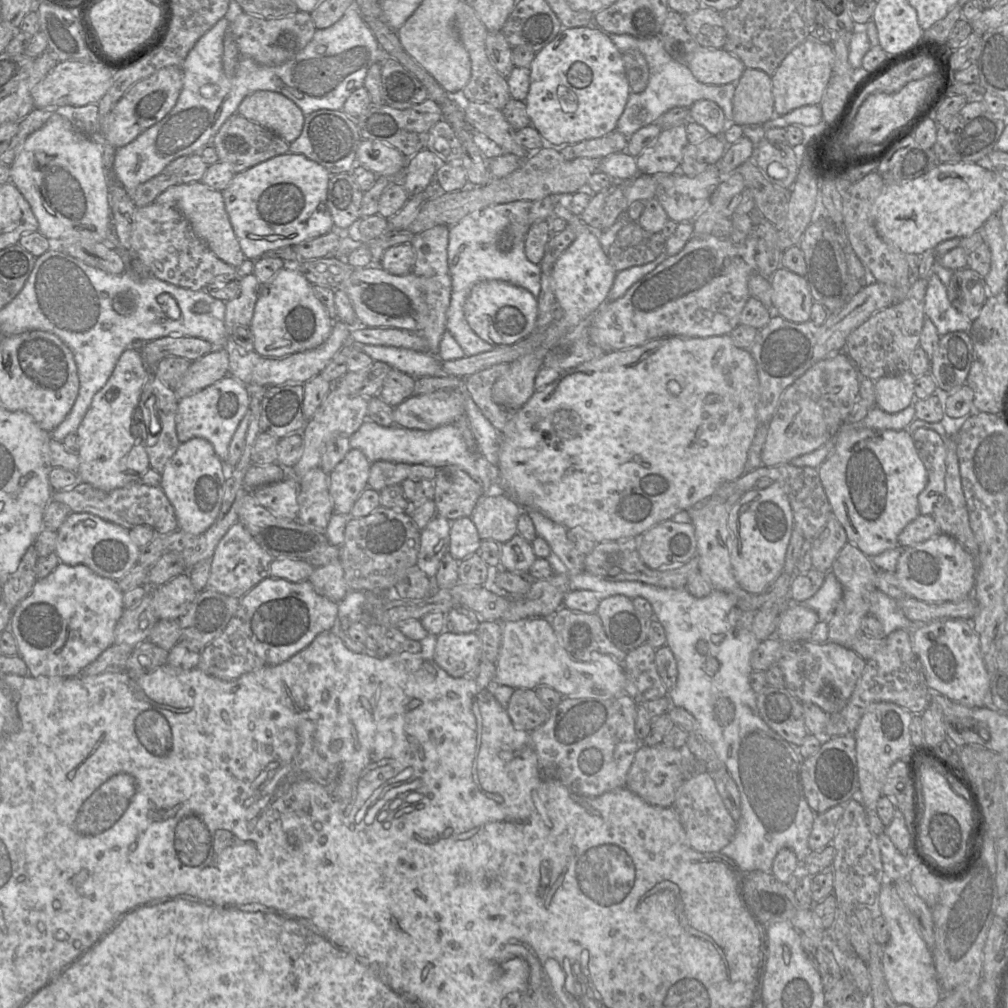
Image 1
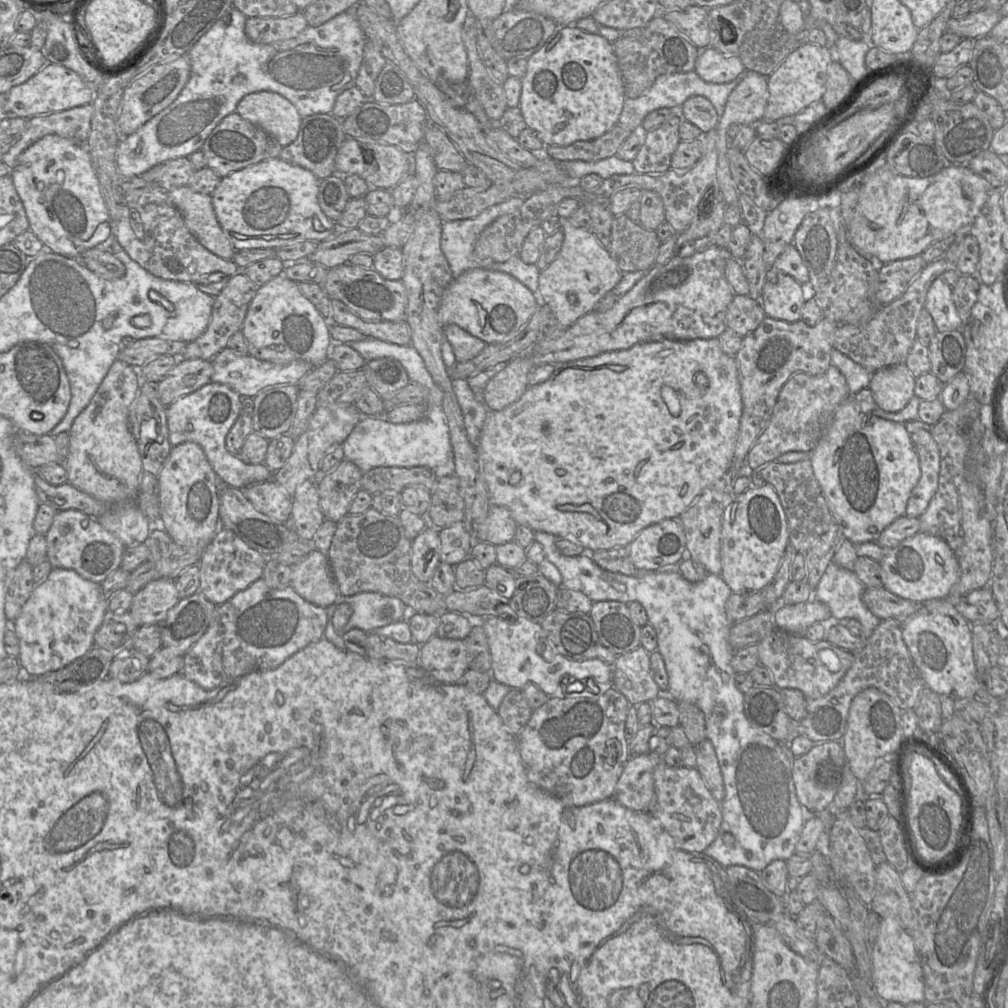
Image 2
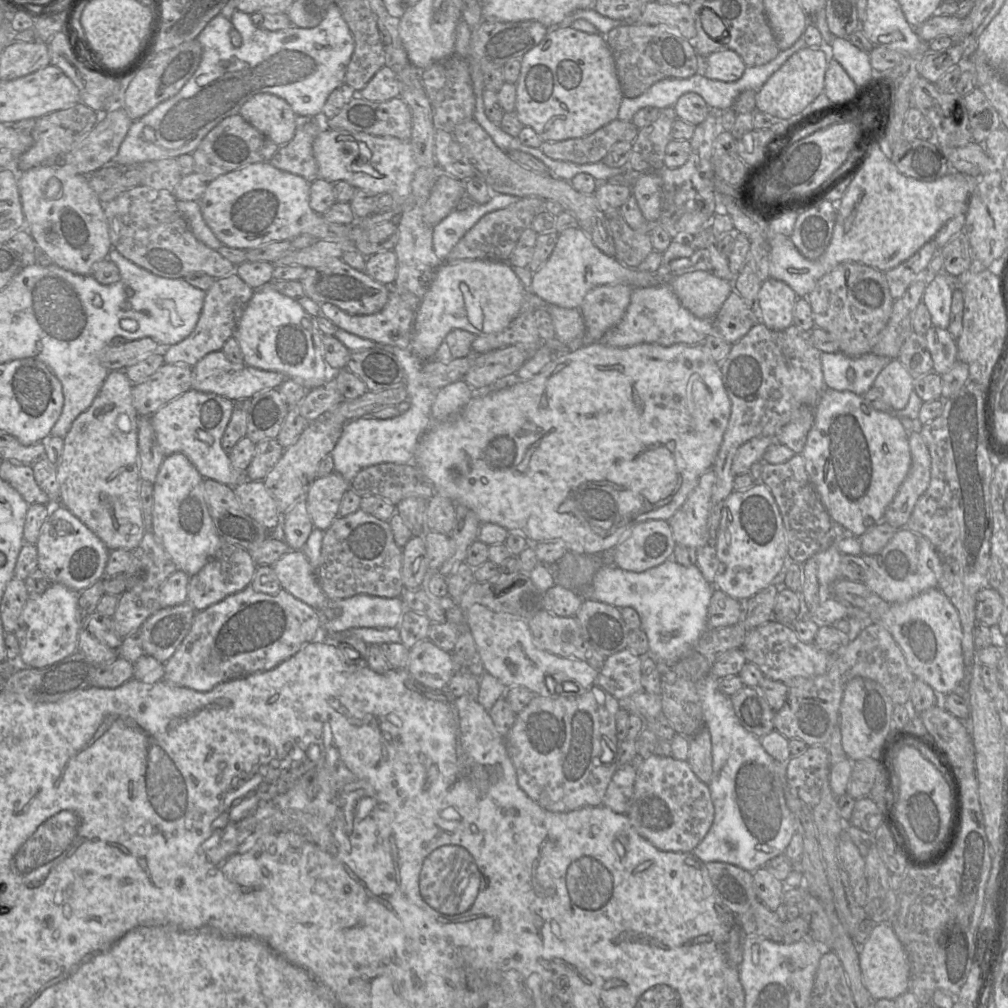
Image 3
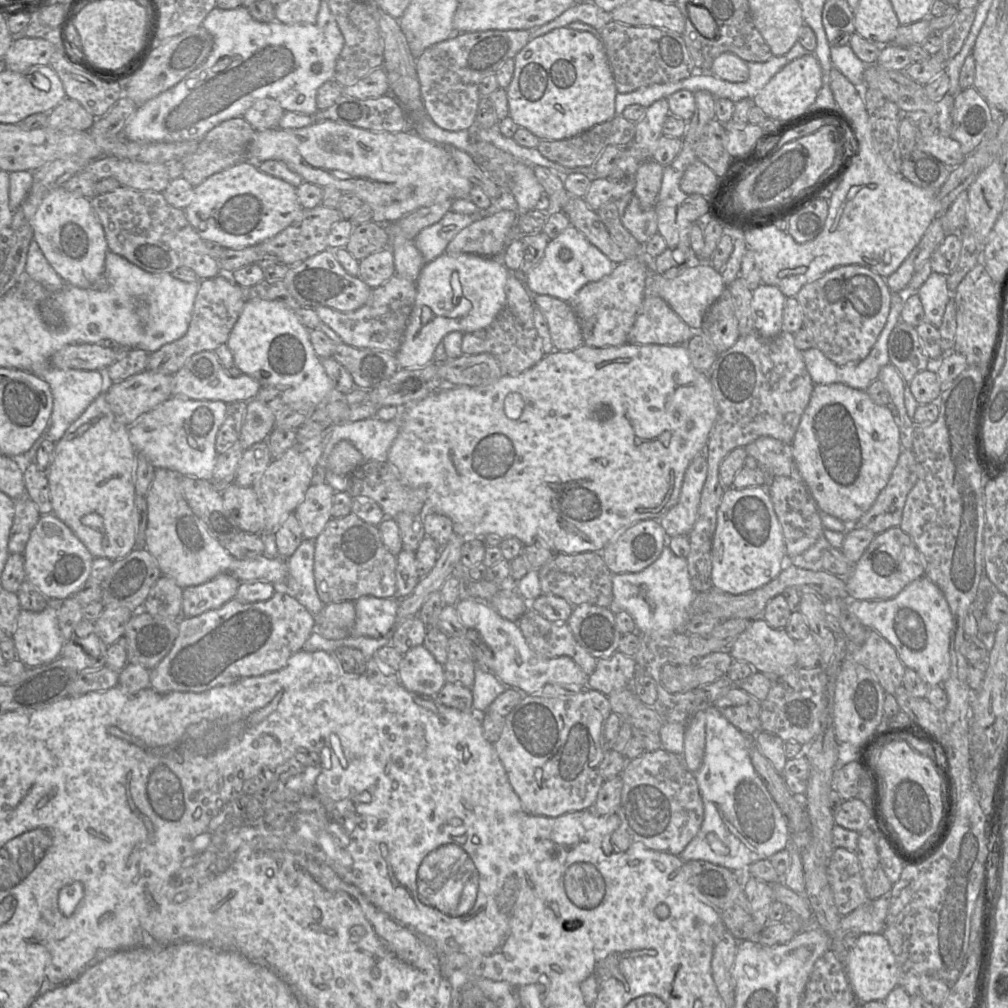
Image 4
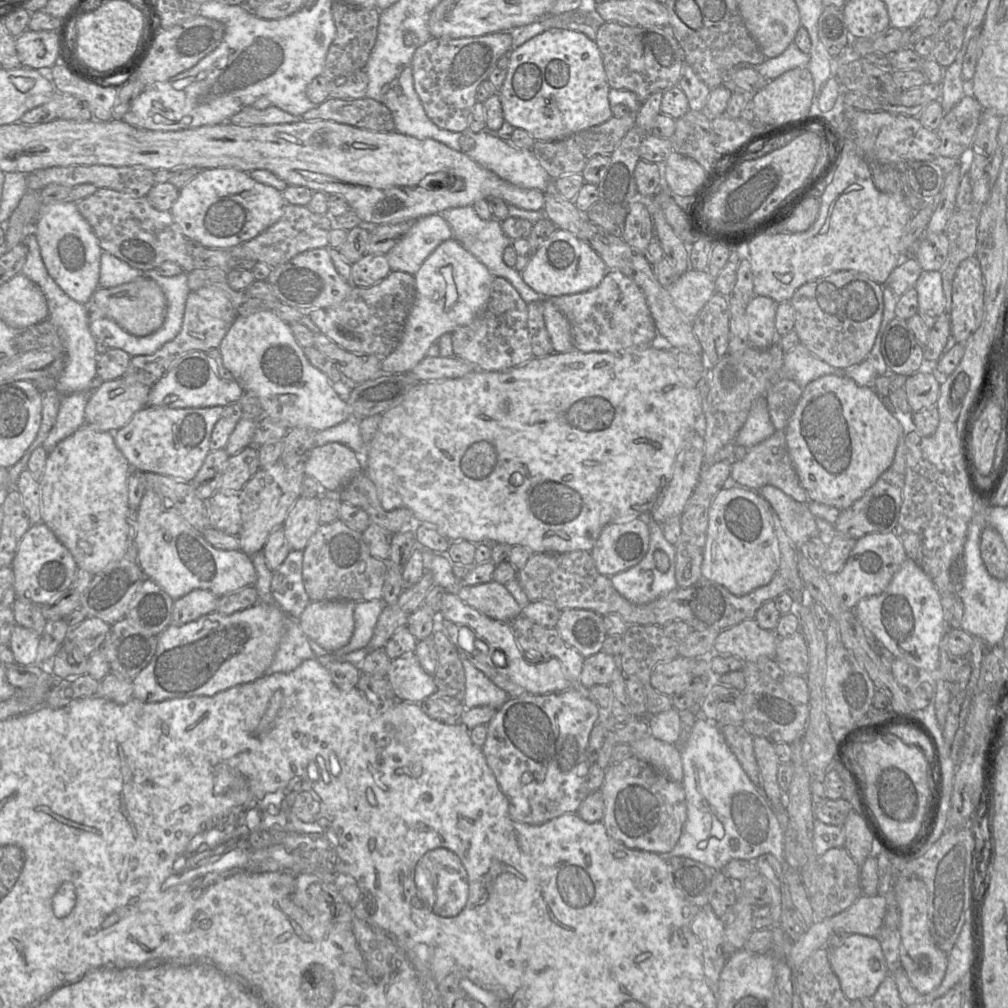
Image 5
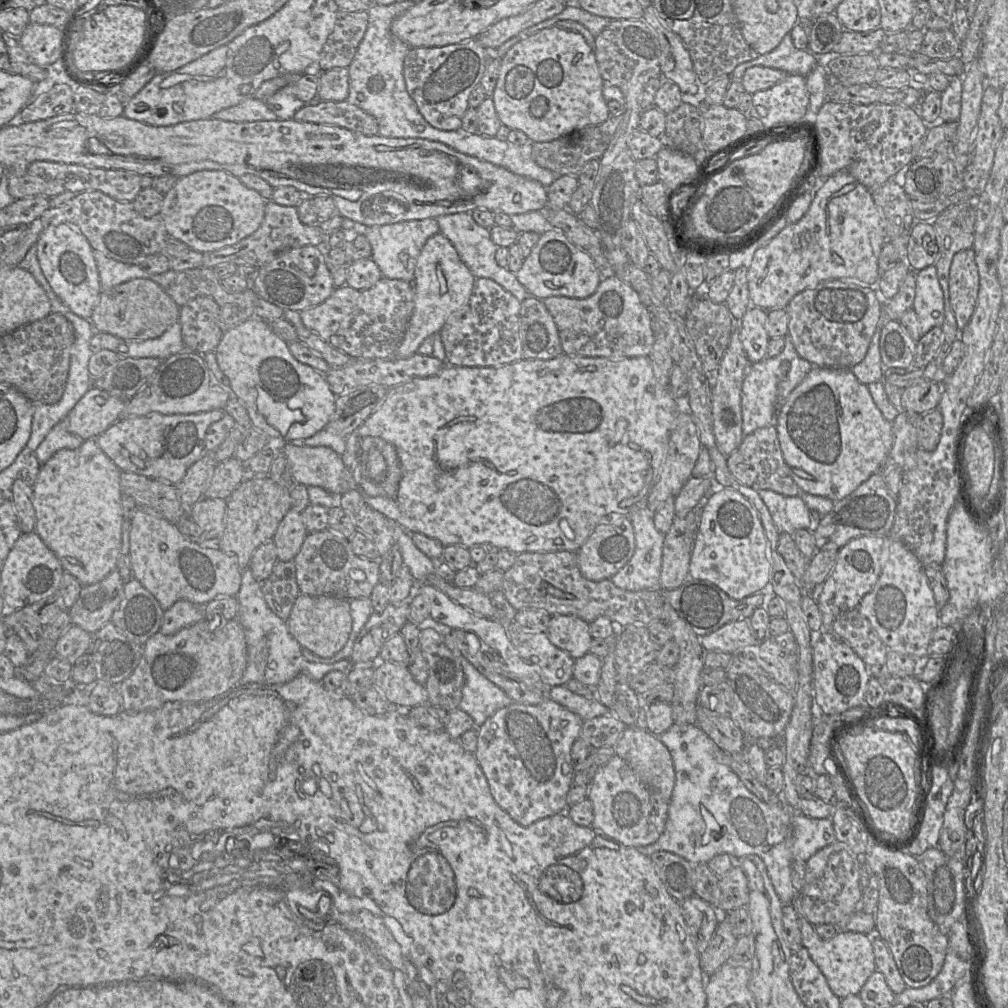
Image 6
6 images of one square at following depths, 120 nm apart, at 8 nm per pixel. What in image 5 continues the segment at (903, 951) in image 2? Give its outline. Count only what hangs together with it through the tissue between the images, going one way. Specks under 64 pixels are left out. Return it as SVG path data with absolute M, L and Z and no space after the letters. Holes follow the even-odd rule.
M849 934L841 946L827 949L831 968L839 980L842 992L850 1001L871 998L889 974L881 945L876 937Z

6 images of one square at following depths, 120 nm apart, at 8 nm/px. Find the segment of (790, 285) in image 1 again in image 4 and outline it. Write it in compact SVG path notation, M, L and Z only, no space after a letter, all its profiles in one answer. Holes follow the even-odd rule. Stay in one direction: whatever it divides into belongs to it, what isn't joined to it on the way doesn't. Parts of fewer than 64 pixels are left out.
M761 284L753 291L754 331L766 338L776 336L782 331L786 298L776 286L772 285Z

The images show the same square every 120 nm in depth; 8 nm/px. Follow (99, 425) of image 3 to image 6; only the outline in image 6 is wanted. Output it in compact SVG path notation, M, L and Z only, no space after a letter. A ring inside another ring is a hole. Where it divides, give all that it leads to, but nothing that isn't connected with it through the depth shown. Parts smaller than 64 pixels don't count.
M94 438L84 440L73 450L57 451L45 464L33 485L33 506L36 513L35 532L59 559L64 571L77 578L82 586L104 579L116 569L122 543L121 471L99 448Z

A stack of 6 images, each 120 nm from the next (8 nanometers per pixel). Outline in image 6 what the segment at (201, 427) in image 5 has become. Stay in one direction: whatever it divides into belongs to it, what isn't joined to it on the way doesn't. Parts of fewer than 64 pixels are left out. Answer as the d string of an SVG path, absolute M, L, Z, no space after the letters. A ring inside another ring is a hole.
M222 409L192 414L149 413L117 420L94 439L121 472L177 484L204 453L208 427L224 415Z

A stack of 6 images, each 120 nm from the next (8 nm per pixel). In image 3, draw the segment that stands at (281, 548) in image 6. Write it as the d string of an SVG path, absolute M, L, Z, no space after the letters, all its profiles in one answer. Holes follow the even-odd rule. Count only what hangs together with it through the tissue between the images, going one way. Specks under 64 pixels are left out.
M331 472L329 475L321 478L316 478L306 493L304 499L309 516L313 522L314 528L326 531L338 517L343 495L349 490L348 483L339 473Z

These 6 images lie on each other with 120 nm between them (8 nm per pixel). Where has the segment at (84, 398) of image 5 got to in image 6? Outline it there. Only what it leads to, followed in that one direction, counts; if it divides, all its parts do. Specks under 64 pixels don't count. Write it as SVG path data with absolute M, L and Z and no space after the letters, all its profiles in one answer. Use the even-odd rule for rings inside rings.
M66 417L50 430L36 449L35 455L42 466L57 451L61 449L76 449L82 444L83 441L84 440L82 440L79 436L72 434L68 430L68 420Z

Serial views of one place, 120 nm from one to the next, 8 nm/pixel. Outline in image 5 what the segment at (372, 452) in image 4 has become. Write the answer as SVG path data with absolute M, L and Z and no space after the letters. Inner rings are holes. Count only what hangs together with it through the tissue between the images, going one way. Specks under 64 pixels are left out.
M349 417L346 421L320 431L316 434L315 445L323 446L327 443L338 442L352 449L365 463L369 452L369 445L365 445L360 433L359 419Z

